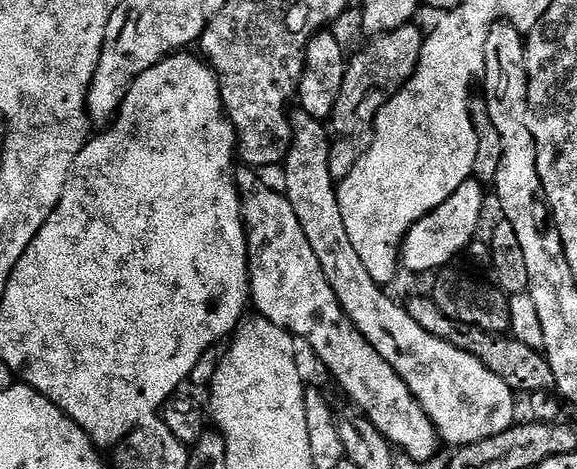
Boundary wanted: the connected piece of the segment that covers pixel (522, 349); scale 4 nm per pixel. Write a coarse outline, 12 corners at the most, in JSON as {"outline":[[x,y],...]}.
{"outline":[[434,298],[406,300],[433,337],[477,357],[516,393],[555,391],[540,348],[453,321]]}

